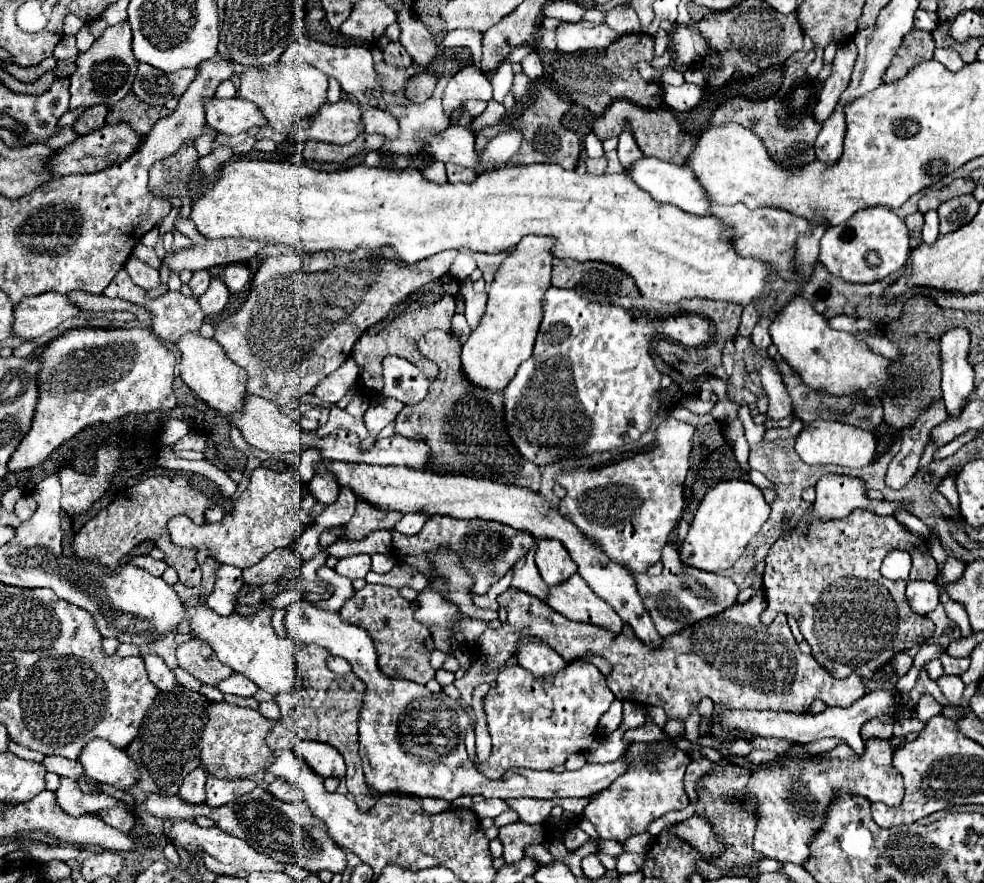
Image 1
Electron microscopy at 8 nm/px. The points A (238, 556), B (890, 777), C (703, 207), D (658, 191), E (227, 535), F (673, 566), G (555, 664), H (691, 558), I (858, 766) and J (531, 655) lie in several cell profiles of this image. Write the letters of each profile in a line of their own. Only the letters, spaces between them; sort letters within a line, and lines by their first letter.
A E
B I
C D
F
G J
H

